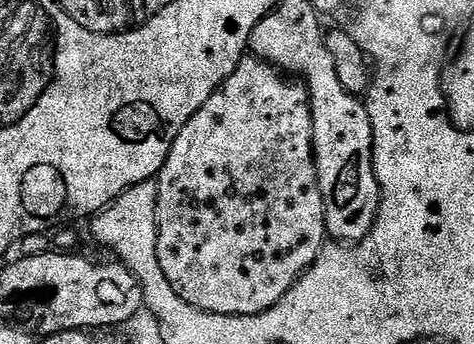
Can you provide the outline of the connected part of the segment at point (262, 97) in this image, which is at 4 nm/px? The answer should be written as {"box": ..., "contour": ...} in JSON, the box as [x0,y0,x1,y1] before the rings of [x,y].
{"box":[157,57,327,315],"contour":[[[244,57],[237,69],[224,83],[197,109],[197,113],[177,133],[177,141],[173,141],[173,149],[169,149],[169,157],[160,169],[157,182],[157,261],[161,261],[161,270],[165,273],[165,281],[173,285],[173,293],[181,297],[181,301],[189,301],[199,311],[210,315],[260,315],[265,313],[305,274],[313,265],[319,252],[325,246],[327,234],[327,210],[321,197],[321,185],[317,181],[315,168],[315,150],[313,149],[313,117],[311,101],[307,97],[307,89],[302,82],[280,73],[263,59]]]}

